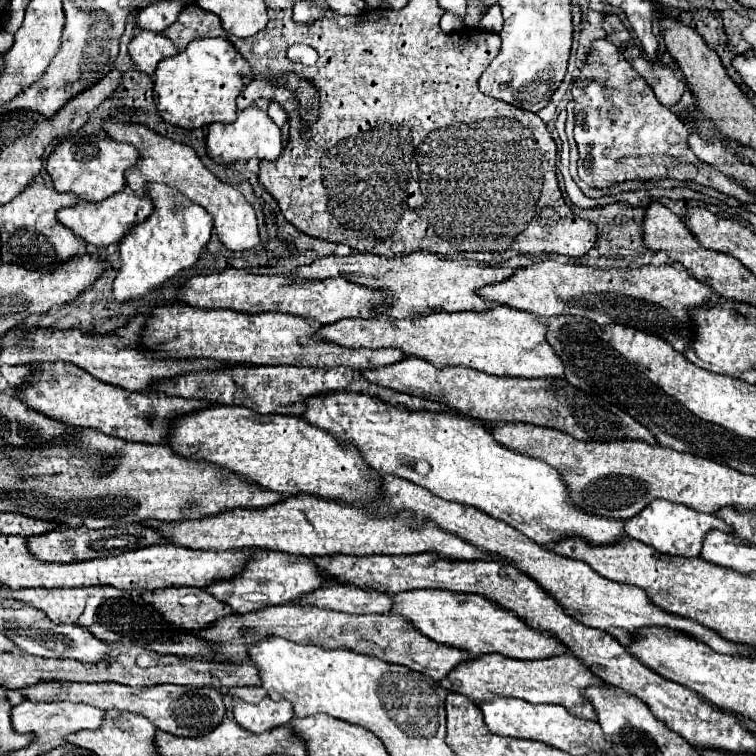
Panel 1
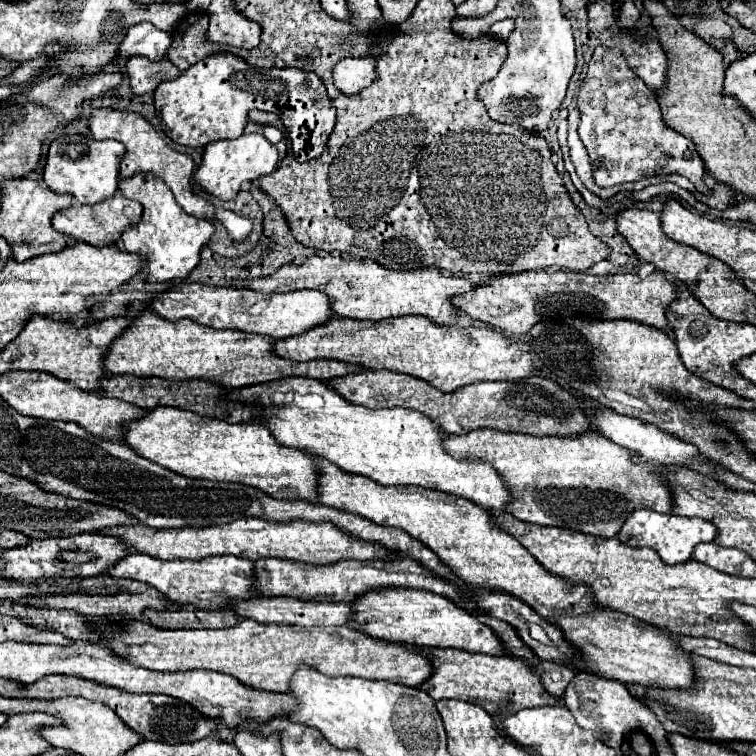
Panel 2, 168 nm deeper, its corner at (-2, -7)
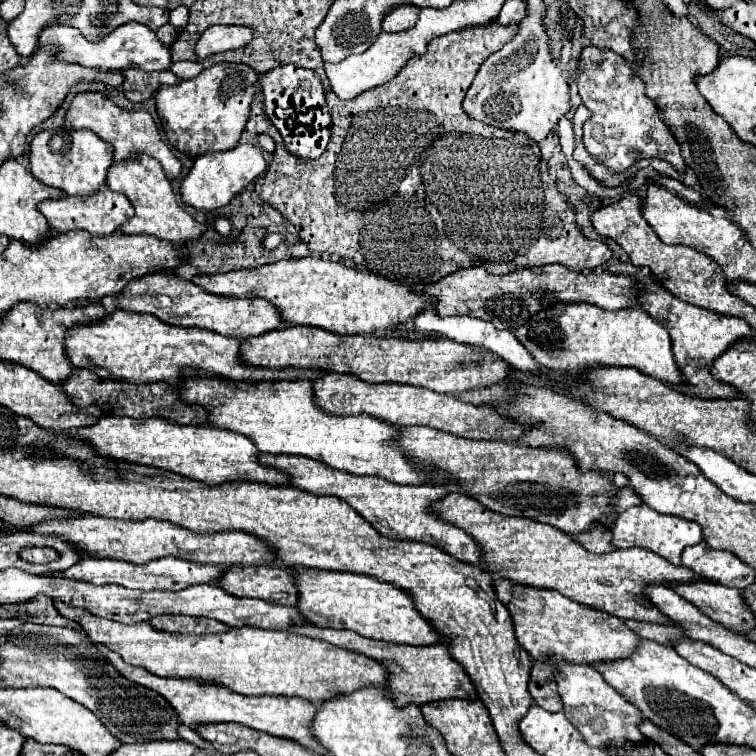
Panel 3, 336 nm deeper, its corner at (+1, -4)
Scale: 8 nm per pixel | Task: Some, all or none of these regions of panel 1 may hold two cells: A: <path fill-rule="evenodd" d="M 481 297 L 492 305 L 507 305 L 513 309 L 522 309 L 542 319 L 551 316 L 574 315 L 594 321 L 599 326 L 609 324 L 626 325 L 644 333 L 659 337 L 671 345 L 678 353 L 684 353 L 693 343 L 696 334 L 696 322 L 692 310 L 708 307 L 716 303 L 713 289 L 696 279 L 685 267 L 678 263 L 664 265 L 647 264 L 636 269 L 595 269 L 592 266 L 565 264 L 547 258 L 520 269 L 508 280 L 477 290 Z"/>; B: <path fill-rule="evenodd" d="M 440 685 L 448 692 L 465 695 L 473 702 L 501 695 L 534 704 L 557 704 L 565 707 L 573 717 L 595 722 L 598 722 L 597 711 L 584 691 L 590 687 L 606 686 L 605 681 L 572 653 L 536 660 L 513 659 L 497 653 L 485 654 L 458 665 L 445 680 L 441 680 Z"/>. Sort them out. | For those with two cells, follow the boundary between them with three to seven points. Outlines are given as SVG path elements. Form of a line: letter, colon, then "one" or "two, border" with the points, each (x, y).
A: one
B: one

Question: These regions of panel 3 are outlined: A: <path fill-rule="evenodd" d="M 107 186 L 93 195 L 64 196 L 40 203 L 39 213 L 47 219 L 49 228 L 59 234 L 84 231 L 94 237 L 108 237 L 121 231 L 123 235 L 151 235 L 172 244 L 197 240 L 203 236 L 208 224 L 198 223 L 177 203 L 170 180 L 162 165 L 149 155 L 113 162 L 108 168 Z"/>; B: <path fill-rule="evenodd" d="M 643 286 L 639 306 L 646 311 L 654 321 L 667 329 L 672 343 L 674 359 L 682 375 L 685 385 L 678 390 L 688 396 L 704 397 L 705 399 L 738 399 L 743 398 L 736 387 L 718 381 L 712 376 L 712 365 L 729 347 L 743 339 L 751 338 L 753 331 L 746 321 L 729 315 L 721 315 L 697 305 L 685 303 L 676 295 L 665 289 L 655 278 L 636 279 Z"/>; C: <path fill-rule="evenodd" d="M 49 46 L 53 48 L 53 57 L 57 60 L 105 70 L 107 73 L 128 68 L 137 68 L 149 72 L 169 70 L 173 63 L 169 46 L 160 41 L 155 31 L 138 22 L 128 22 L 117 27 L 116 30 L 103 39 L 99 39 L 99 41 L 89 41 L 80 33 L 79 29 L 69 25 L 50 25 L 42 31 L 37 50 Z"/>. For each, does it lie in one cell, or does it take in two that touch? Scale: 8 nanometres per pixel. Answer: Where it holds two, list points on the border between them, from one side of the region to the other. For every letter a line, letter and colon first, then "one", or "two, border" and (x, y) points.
A: two, border (106, 187), (123, 194), (134, 209), (132, 215), (118, 228), (119, 230)
B: one
C: one

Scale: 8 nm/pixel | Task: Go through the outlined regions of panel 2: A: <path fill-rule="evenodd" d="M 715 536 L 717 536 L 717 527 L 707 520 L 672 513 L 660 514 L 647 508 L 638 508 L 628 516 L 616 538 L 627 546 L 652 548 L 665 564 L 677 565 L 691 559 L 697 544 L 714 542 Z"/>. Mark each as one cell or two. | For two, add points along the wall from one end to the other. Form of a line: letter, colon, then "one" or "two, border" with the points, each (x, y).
A: one

